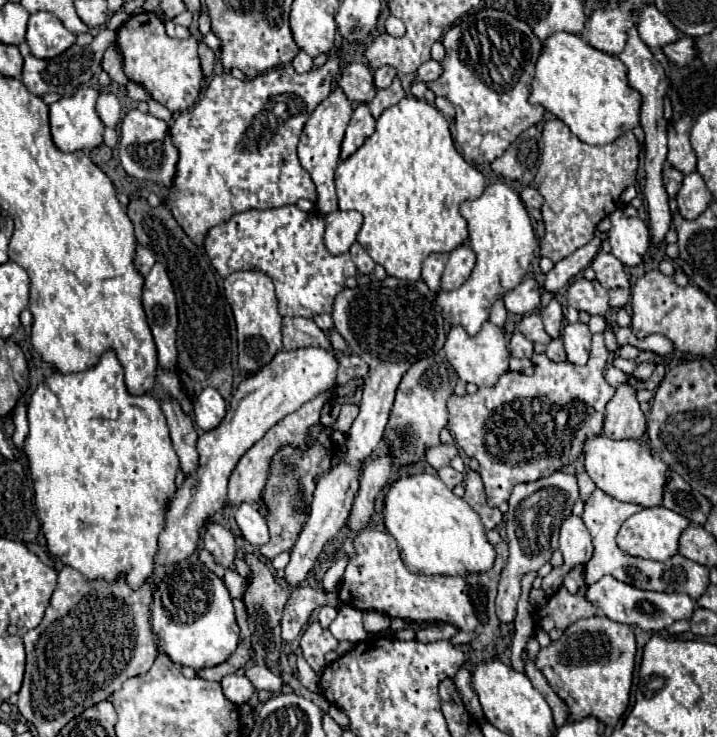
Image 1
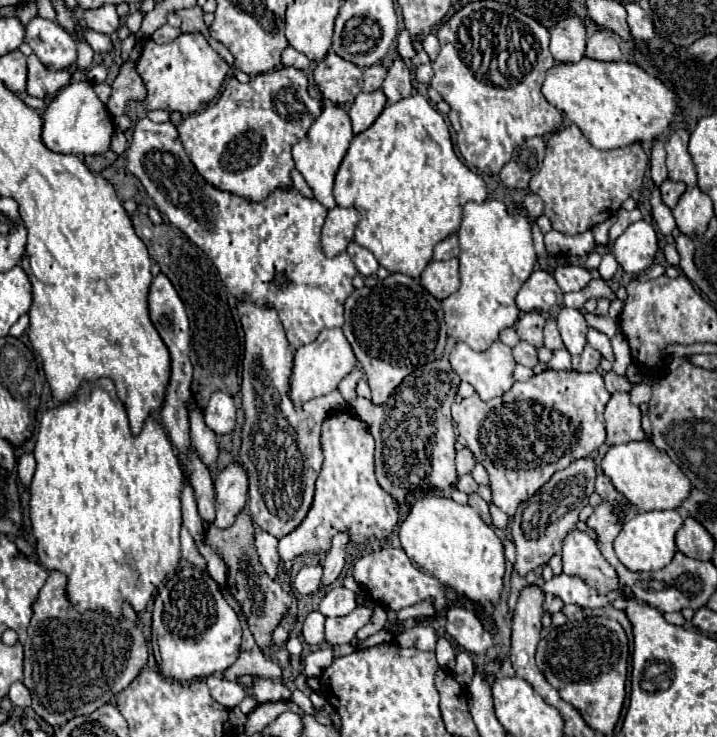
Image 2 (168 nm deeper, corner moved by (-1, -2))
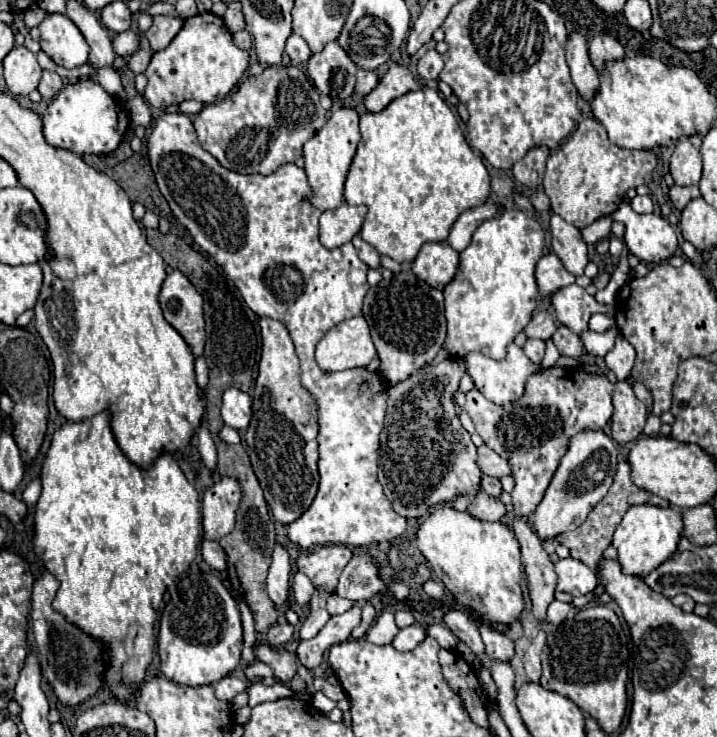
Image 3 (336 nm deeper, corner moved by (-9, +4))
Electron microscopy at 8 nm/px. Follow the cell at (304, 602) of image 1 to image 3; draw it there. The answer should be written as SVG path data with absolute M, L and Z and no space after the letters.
M276 622L276 624L270 626L268 632L266 632L268 644L270 644L270 646L284 646L284 644L292 638L292 632L294 632L294 628L292 628L288 622Z

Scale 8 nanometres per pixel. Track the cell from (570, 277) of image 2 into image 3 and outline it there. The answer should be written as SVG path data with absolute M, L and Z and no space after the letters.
M552 214L550 232L552 248L558 254L558 258L574 276L580 276L584 272L584 266L588 264L588 248L580 236L580 230L574 224L562 220L558 214Z

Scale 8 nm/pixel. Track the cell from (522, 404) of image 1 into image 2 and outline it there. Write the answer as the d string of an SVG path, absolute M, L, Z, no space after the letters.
M548 368L534 374L528 382L514 382L514 386L500 398L484 402L474 394L460 404L452 404L452 420L456 422L458 434L466 440L476 460L490 476L492 504L508 516L514 516L516 506L540 490L556 470L568 468L572 462L590 456L604 444L606 430L602 414L608 400L610 392L604 388L604 380L598 372L556 372Z

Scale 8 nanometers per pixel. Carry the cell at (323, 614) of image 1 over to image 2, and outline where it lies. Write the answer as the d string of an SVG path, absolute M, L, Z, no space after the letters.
M344 586L332 588L320 602L320 612L324 616L346 616L356 608L356 594Z

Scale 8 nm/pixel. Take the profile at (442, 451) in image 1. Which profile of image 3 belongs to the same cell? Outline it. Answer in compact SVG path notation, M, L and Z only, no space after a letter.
M480 446L478 448L478 466L484 474L488 476L510 476L510 464L506 458L502 458L500 454L496 454L494 450L490 450L488 446Z

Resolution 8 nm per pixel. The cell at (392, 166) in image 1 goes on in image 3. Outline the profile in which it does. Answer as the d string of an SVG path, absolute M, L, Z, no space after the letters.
M420 88L416 92L408 92L396 100L392 100L384 110L380 112L368 112L368 110L362 110L360 112L360 134L362 134L362 140L358 144L358 152L354 156L354 162L350 166L350 172L348 172L348 178L346 178L346 188L344 188L344 198L348 204L364 204L368 206L368 214L364 218L364 224L362 224L362 230L360 230L360 236L364 242L368 242L370 246L374 246L380 254L386 254L390 256L392 260L396 262L412 262L420 250L422 244L426 242L444 242L448 238L448 232L452 228L452 224L456 222L456 218L466 210L466 208L474 208L474 206L482 206L490 194L490 176L488 176L488 170L482 162L482 158L478 154L472 152L472 148L468 146L464 134L462 134L462 128L456 120L456 116L452 114L452 110L448 108L448 104L444 102L444 98L440 96L438 90L434 88Z

